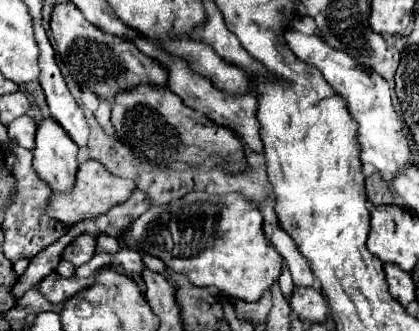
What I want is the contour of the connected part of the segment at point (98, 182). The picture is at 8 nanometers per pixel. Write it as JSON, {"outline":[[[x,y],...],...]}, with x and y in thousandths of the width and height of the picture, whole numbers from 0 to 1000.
{"outline":[[[203,483],[184,508],[184,550],[174,556],[174,574],[169,580],[126,580],[126,604],[117,604],[117,653],[126,653],[126,665],[146,665],[160,683],[189,665],[203,665],[203,659],[232,659],[251,647],[270,616],[303,604],[317,568],[322,568],[317,544],[270,532],[232,483]]]}

